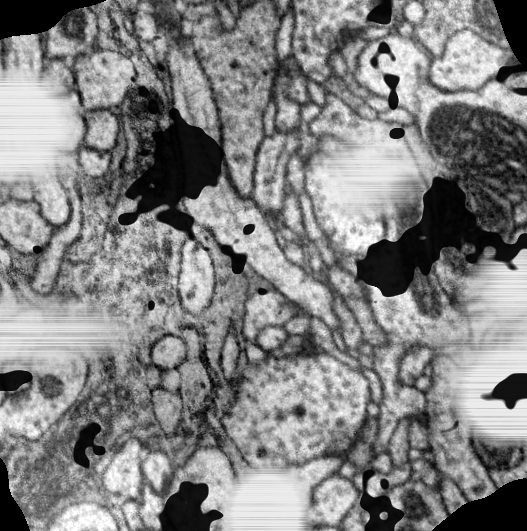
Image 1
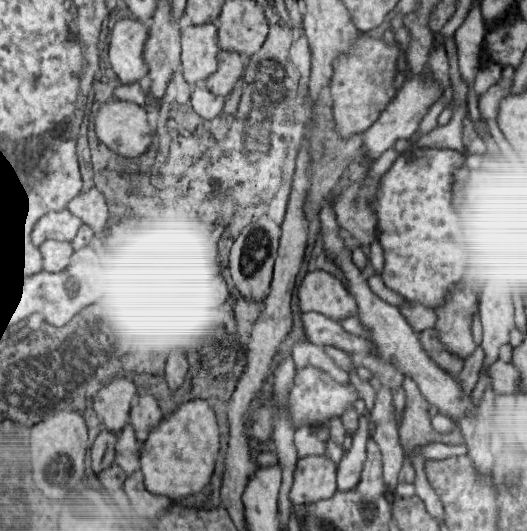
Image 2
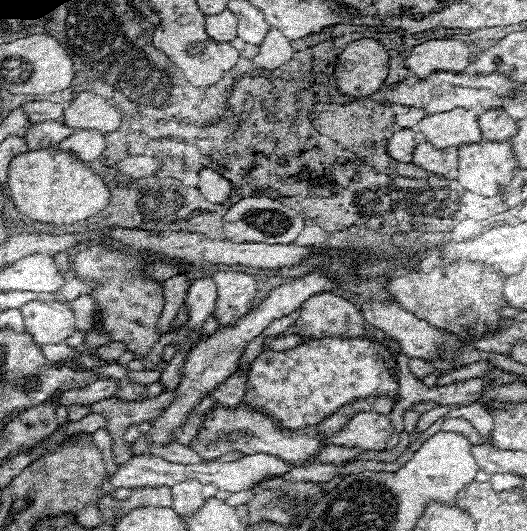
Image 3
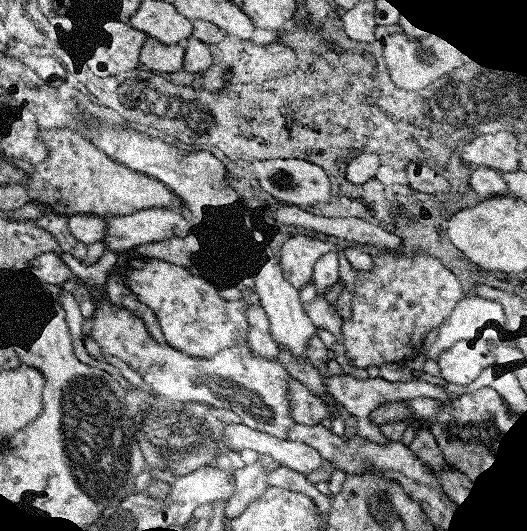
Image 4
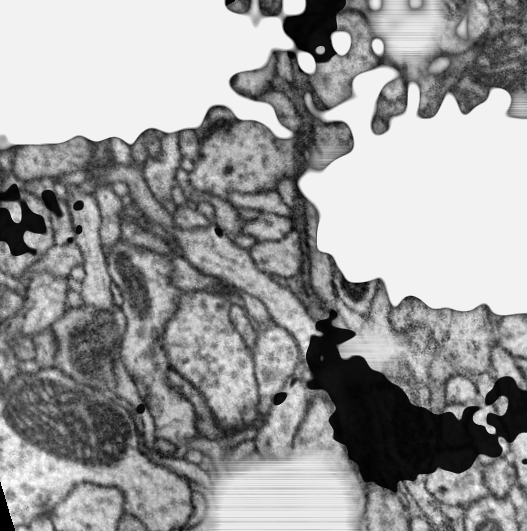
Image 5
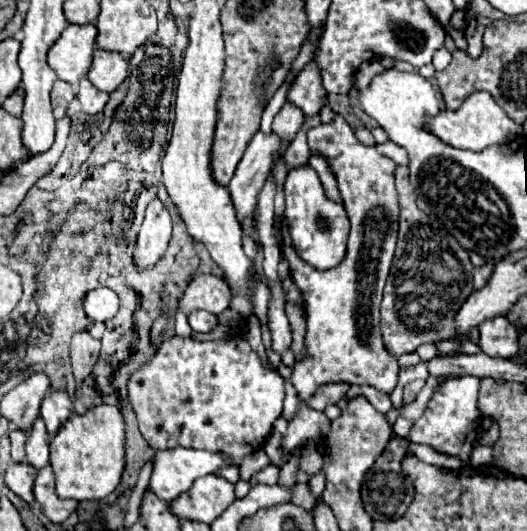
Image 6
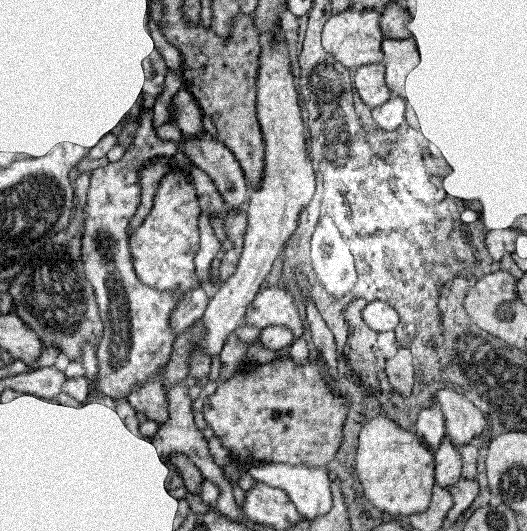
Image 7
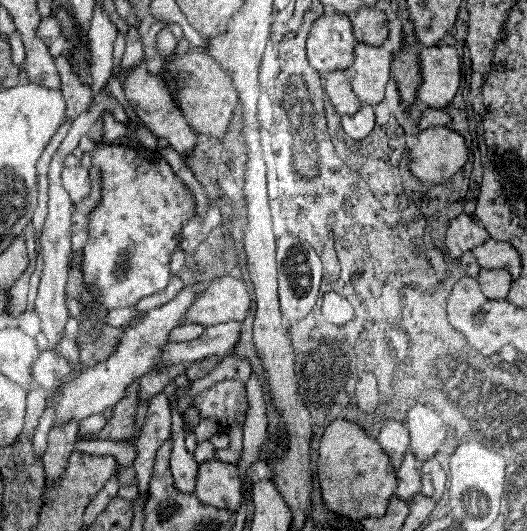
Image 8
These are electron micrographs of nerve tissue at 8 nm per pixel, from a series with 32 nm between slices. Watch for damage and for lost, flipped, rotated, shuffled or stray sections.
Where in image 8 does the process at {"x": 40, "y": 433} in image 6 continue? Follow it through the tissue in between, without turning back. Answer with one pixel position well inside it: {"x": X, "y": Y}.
{"x": 408, "y": 476}

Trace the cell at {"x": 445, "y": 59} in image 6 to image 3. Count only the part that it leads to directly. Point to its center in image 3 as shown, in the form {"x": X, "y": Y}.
{"x": 501, "y": 482}

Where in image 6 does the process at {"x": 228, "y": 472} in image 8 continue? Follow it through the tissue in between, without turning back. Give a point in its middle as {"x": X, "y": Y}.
{"x": 210, "y": 496}

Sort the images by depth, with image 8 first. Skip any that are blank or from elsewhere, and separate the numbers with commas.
8, 2, 3, 5, 4, 7, 1, 6

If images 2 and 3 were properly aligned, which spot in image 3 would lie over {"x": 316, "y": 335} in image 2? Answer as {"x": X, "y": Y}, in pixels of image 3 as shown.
{"x": 194, "y": 298}

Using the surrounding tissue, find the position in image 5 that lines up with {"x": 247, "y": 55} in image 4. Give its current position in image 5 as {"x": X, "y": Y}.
{"x": 472, "y": 343}

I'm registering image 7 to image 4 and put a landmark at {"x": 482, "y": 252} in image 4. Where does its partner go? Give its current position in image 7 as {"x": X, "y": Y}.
{"x": 368, "y": 461}

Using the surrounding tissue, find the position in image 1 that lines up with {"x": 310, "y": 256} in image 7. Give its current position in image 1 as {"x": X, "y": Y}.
{"x": 215, "y": 272}

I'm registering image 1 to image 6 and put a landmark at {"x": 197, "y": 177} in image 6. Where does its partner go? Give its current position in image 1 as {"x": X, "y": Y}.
{"x": 219, "y": 203}

